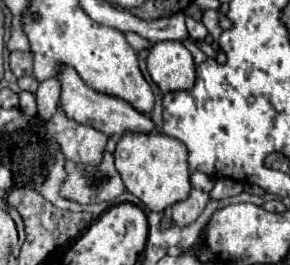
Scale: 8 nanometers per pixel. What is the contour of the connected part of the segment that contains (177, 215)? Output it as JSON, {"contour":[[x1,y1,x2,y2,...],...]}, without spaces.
{"contour":[[191,189,191,195,183,203,175,203,171,207,173,225,177,225,177,227,191,225,201,215,201,211,205,209,207,203,209,203,209,195,205,191]]}

